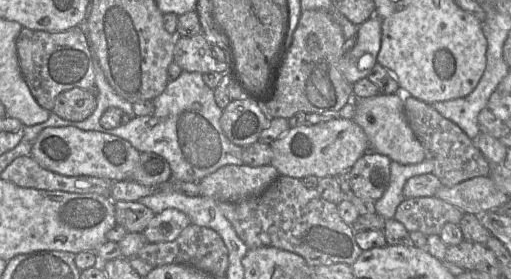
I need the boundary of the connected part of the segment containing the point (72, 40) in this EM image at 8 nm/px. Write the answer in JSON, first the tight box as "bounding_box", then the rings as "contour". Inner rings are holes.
{"bounding_box":[16,26,93,111],"contour":[[[79,26],[62,32],[46,32],[23,27],[16,39],[21,73],[37,103],[51,111],[56,97],[72,88],[92,89],[93,55],[88,38]]]}

